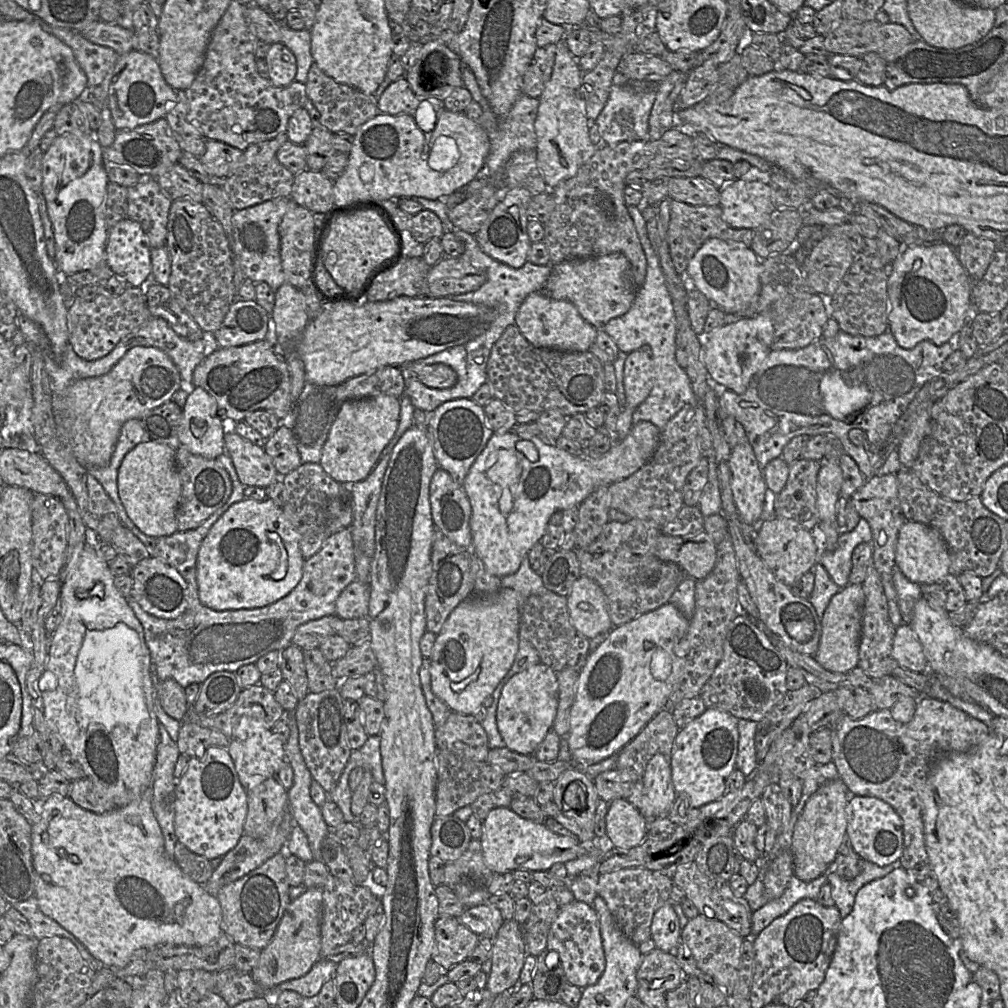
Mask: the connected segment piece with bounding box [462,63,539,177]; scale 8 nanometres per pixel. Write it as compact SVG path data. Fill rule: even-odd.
M463 63L462 80L463 86L470 91L472 100L476 101L482 107L483 115L481 118L481 126L487 132L490 141L490 151L485 160L485 168L488 171L488 177L496 177L502 171L506 162L514 152L536 148L537 136L535 132L535 119L538 113L539 99L532 98L522 93L509 113L503 118L498 118L492 111L486 98L481 93L475 75L471 69L466 65L463 65Z

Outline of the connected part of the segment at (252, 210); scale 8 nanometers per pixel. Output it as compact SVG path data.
M274 198L263 203L235 210L232 223L233 257L239 262L246 278L254 283L265 282L275 292L286 283L280 256L279 225L288 208L290 198Z

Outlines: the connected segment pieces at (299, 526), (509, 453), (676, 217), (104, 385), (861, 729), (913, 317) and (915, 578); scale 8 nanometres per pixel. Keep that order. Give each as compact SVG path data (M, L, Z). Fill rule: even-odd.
M302 463L280 478L284 484L282 509L299 534L299 548L306 560L320 550L326 538L351 525L349 488L327 475L319 463Z
M641 421L632 426L624 439L615 441L605 454L594 459L588 455L571 455L539 436L518 435L513 431L493 433L470 467L462 486L471 505L472 553L481 559L490 574L500 578L514 574L532 546L544 535L550 516L555 511L579 506L599 486L611 485L634 474L654 455L660 434L661 430L653 423ZM519 440L529 440L534 444L539 454L536 462L531 462L516 449L515 444Z
M673 199L671 201L670 225L669 225L669 248L671 257L678 273L686 275L688 264L698 249L711 238L724 241L743 243L751 248L754 238L754 230L747 228L733 228L722 217L720 206L690 205Z
M133 347L107 374L75 380L67 387L63 416L54 416L57 436L82 466L105 467L122 425L129 419L139 420L148 411L171 400L180 389L180 381L179 371L166 353L155 347Z
M919 696L914 717L908 723L894 720L890 709L880 709L861 719L843 714L832 729L832 761L849 792L885 801L903 821L900 866L910 870L918 863L928 861L922 791L931 769L940 757L966 752L985 740L989 727L948 702Z
M946 243L909 246L892 266L886 265L883 270L889 276L888 330L900 347L913 349L924 340L942 346L953 341L953 336L970 321L974 281L960 263L956 249ZM918 259L922 265L915 270L914 262Z
M905 521L898 533L895 566L908 580L916 584L933 584L940 581L950 574L950 558L944 538L933 527L918 522Z

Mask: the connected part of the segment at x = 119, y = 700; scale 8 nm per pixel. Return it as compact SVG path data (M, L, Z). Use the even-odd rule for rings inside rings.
M123 622L104 630L86 629L74 669L81 720L101 724L107 729L124 725L137 736L140 725L150 720L141 671L141 646L136 631Z

